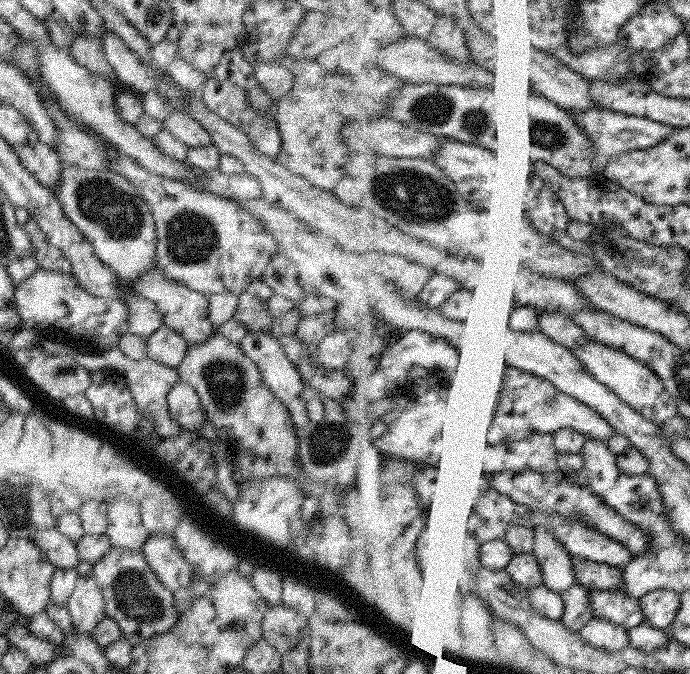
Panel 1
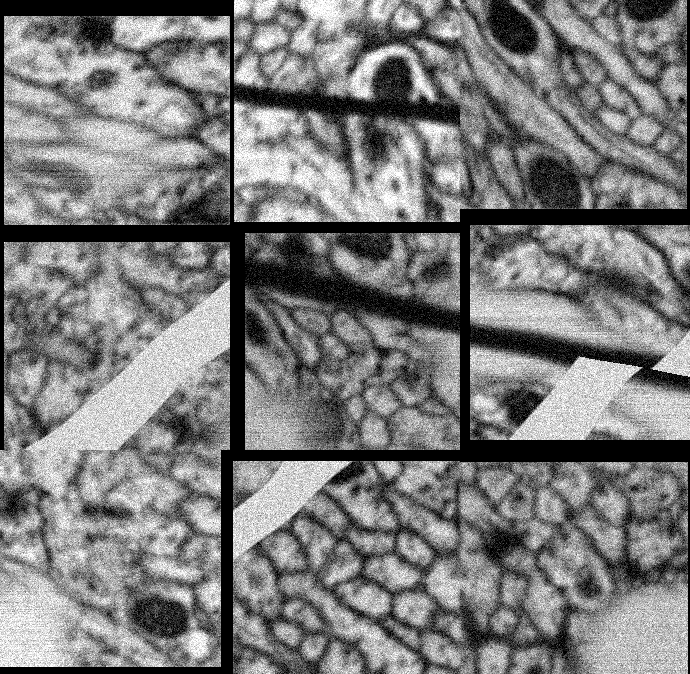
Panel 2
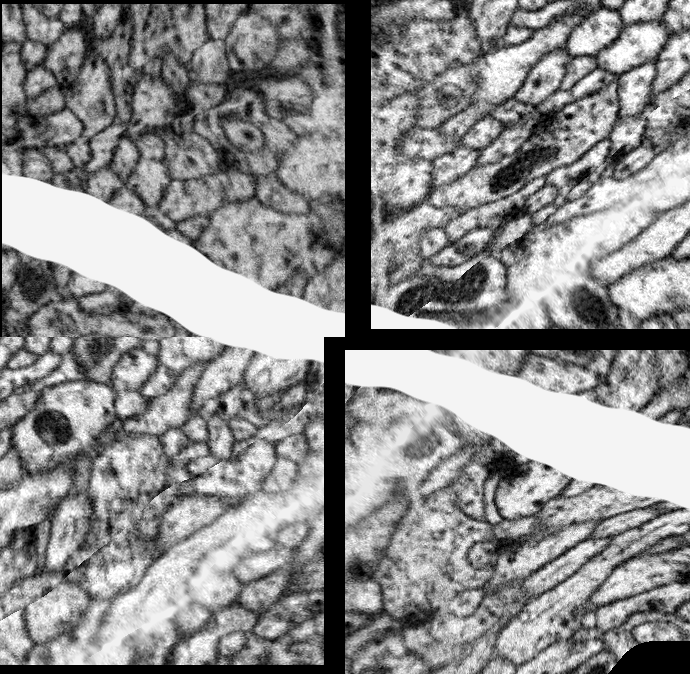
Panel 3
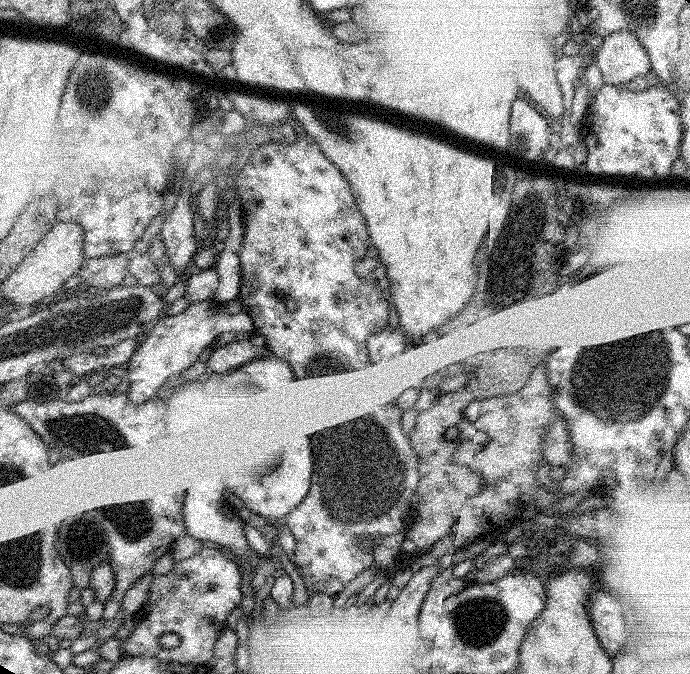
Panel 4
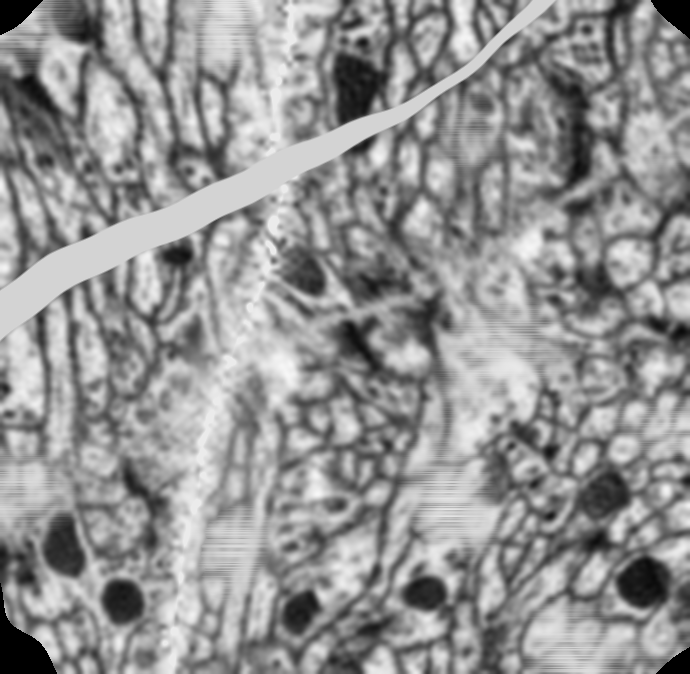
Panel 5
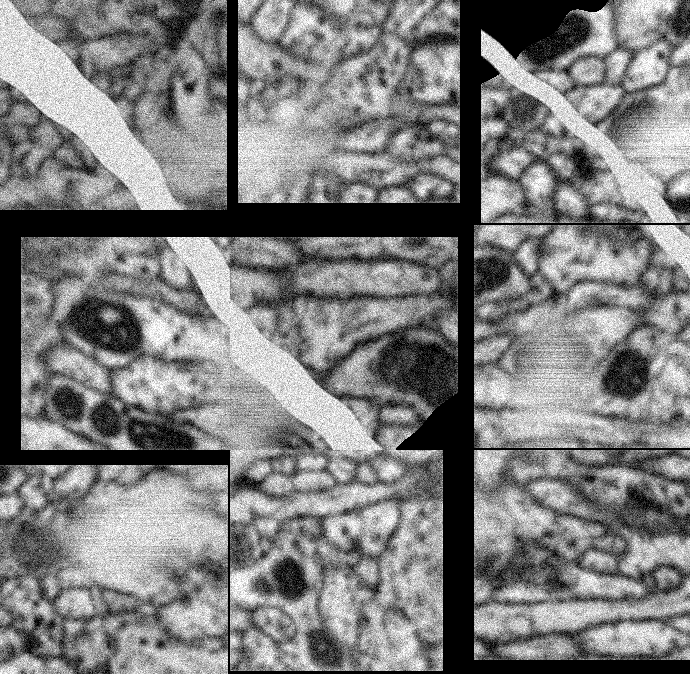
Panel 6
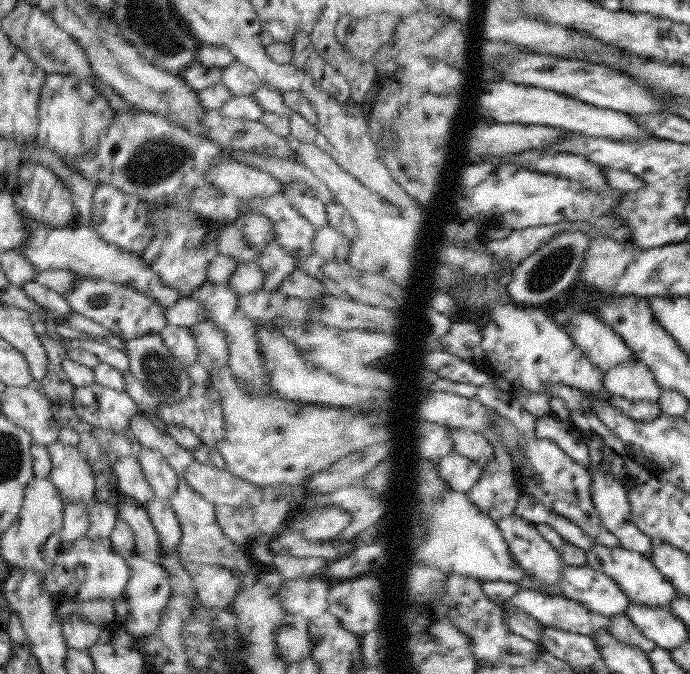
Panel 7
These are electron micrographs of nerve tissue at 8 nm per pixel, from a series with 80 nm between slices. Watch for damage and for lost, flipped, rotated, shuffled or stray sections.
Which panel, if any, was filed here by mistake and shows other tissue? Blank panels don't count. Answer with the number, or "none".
4

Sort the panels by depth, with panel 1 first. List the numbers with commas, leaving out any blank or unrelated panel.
1, 6, 2, 5, 3, 7

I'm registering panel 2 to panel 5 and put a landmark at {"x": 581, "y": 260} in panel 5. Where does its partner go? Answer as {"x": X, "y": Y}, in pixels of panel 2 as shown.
{"x": 55, "y": 338}

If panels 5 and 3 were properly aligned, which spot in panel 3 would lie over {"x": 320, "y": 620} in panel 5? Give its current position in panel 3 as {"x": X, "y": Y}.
{"x": 83, "y": 522}

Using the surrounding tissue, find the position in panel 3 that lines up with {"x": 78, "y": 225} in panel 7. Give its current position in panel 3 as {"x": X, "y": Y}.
{"x": 37, "y": 529}

